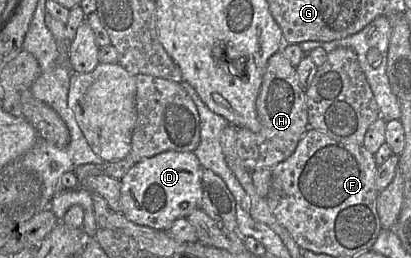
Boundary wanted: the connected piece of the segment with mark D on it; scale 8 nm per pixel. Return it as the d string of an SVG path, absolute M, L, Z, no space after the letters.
M164 151L135 163L120 179L121 213L130 221L157 230L168 229L180 217L187 217L200 207L202 165L193 151Z

